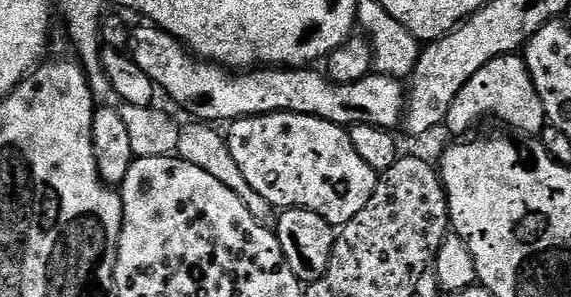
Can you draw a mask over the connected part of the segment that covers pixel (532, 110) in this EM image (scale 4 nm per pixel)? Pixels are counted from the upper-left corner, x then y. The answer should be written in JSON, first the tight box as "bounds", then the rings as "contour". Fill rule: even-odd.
{"bounds":[444,54,548,137],"contour":[[[521,54],[498,55],[492,61],[488,61],[488,65],[484,65],[484,69],[480,69],[480,73],[473,75],[464,85],[464,89],[460,89],[460,93],[456,93],[456,101],[452,101],[452,109],[448,109],[448,117],[444,124],[445,130],[450,130],[452,134],[458,135],[454,137],[462,137],[466,130],[473,123],[478,123],[481,119],[486,119],[491,115],[494,119],[499,119],[502,123],[507,123],[510,127],[515,127],[518,131],[523,131],[523,136],[534,137],[541,132],[542,128],[547,126],[548,120],[544,113],[544,105],[540,101],[540,93],[536,93],[536,85],[532,81],[532,77],[526,68],[525,58]]]}

